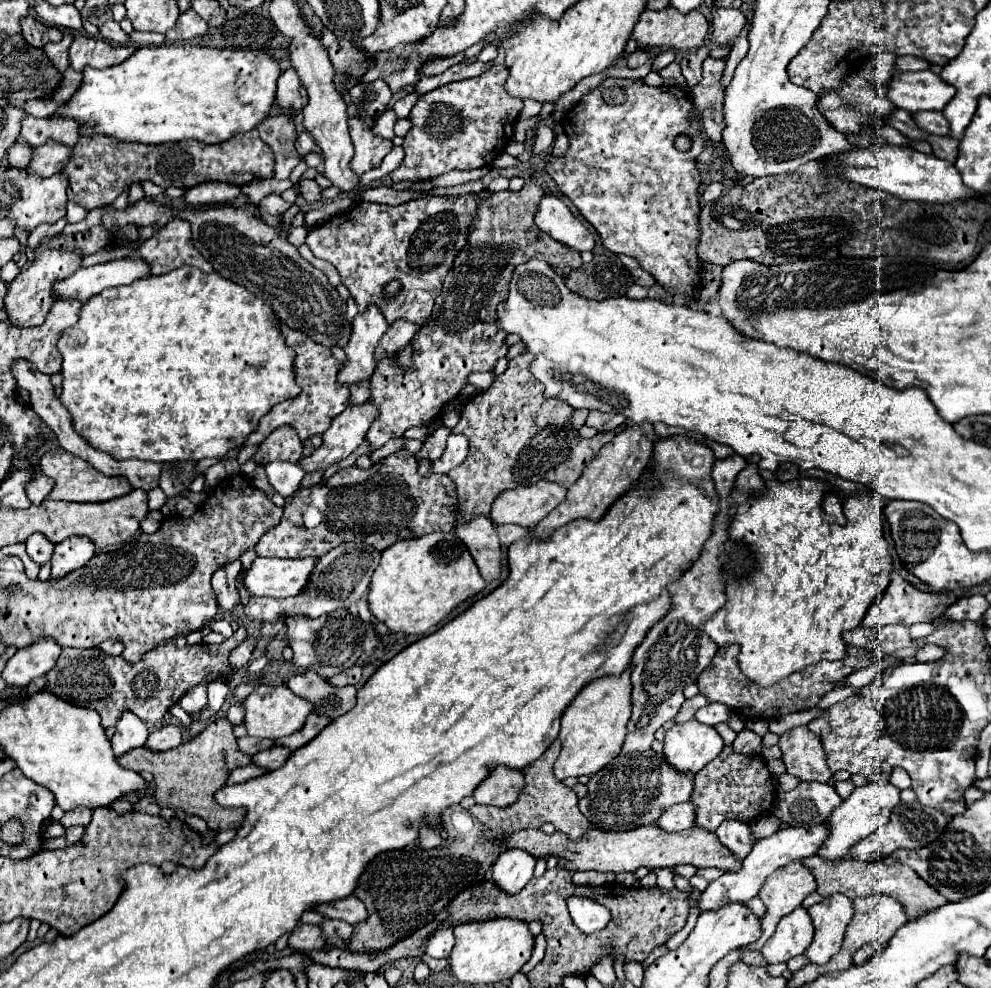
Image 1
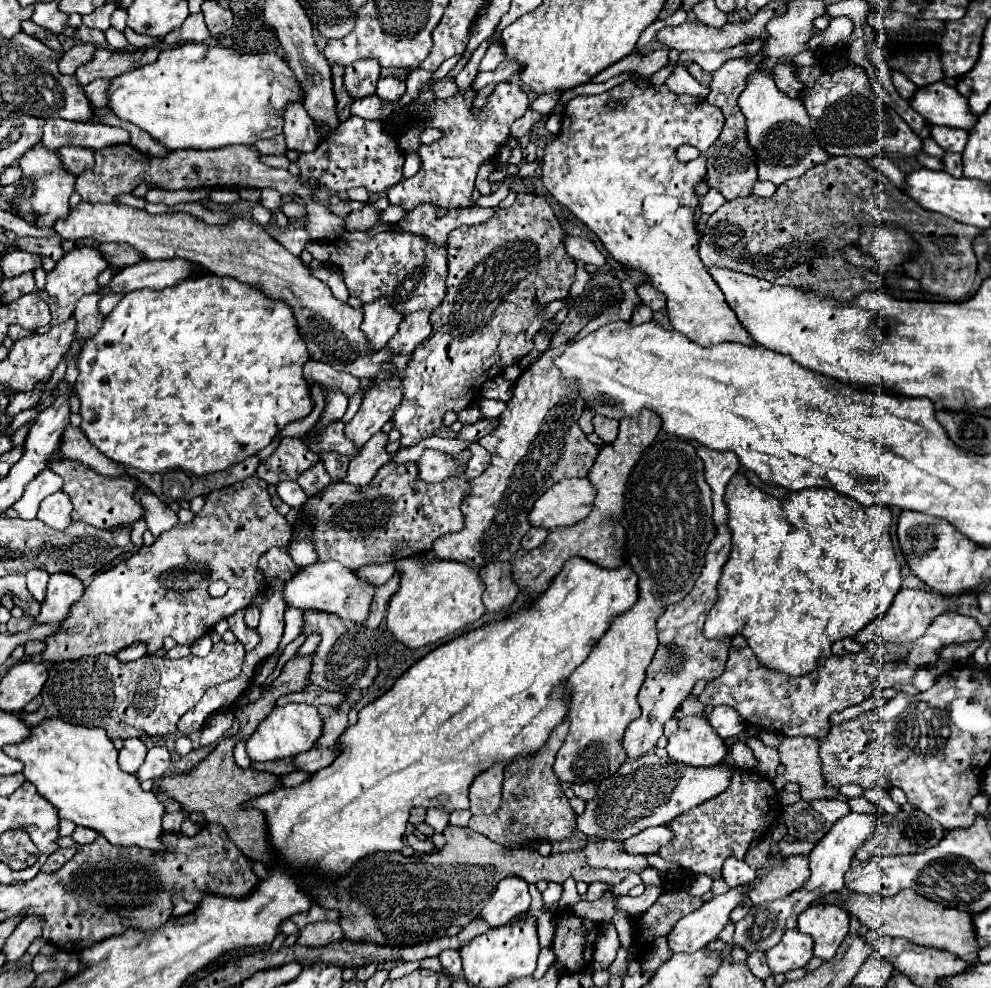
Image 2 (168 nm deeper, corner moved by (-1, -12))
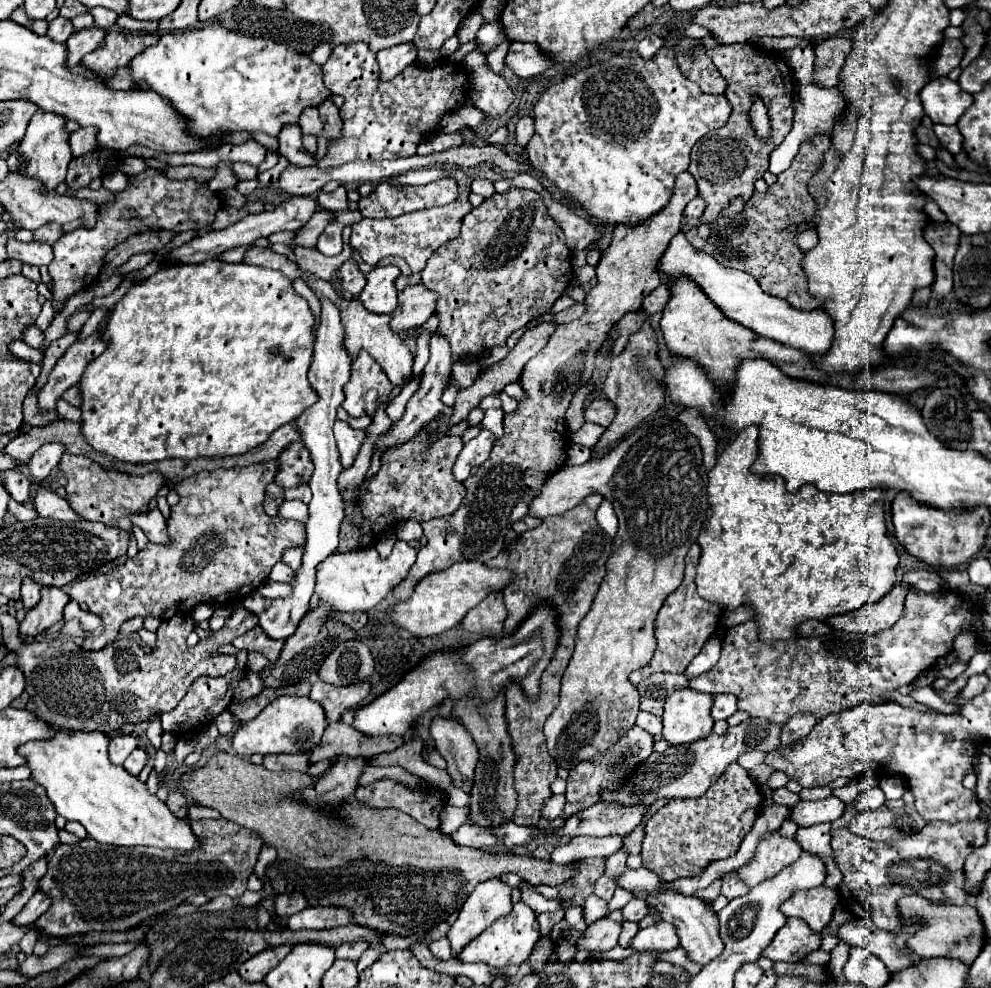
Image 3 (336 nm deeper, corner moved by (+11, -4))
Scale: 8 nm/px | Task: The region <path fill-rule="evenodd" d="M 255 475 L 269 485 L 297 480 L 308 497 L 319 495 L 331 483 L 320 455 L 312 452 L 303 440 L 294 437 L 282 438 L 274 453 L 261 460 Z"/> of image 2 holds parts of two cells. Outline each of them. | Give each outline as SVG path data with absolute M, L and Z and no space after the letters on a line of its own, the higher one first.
M284 437L274 453L261 460L255 475L269 485L277 485L283 480L296 481L320 459L320 455L312 452L300 438Z
M320 459L307 471L302 472L300 477L297 478L297 482L304 489L305 495L310 497L319 495L319 493L322 493L324 489L329 487L331 479L328 471L325 471L324 462Z

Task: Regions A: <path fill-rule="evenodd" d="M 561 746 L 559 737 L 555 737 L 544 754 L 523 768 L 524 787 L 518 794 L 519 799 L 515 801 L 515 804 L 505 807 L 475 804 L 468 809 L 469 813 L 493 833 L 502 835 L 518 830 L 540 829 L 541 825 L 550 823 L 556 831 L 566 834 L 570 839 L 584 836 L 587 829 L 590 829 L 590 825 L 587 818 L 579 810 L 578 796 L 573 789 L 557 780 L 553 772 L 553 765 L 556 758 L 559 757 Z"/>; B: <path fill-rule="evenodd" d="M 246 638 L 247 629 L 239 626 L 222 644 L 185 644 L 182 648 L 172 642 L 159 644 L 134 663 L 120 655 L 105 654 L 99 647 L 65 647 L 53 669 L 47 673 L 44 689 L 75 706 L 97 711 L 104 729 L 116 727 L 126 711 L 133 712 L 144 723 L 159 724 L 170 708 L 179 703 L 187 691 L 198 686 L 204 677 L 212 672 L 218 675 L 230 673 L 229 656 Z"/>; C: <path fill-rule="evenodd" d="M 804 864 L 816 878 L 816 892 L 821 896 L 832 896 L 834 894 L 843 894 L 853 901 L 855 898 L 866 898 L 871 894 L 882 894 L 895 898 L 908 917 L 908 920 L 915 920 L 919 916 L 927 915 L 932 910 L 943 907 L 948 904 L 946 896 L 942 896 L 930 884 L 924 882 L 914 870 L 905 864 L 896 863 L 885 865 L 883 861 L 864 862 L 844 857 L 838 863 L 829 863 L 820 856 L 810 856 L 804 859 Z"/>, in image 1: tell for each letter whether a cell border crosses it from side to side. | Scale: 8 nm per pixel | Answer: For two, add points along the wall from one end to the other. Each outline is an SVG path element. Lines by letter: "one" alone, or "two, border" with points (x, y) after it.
A: one
B: one
C: one

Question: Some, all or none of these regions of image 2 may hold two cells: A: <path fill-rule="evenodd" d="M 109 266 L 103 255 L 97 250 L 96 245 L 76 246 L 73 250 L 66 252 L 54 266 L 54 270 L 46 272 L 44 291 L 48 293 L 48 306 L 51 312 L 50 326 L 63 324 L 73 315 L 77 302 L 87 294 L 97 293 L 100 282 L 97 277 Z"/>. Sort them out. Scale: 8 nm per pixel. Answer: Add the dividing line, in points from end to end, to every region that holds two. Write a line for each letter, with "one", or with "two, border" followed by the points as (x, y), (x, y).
A: one

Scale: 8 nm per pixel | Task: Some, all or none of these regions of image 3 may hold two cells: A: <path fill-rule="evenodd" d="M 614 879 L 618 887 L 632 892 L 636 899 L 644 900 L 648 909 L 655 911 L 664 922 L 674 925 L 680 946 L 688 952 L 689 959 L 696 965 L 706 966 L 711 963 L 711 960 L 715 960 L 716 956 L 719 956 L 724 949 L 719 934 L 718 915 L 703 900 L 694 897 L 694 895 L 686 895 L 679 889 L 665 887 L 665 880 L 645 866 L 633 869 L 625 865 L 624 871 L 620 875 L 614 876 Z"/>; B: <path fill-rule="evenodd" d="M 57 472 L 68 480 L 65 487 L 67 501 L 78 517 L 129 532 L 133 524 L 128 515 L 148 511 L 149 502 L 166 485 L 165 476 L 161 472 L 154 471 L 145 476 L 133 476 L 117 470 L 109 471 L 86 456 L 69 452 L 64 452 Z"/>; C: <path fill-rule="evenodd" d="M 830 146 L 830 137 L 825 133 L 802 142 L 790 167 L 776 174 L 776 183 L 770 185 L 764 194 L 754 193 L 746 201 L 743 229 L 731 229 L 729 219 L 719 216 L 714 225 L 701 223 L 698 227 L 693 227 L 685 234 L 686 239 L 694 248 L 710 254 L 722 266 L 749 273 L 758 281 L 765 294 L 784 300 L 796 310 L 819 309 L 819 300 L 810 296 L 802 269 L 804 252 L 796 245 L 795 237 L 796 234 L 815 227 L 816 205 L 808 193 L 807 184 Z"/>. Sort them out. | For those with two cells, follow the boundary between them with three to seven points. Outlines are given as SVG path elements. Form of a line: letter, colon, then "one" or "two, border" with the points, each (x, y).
A: one
B: one
C: one

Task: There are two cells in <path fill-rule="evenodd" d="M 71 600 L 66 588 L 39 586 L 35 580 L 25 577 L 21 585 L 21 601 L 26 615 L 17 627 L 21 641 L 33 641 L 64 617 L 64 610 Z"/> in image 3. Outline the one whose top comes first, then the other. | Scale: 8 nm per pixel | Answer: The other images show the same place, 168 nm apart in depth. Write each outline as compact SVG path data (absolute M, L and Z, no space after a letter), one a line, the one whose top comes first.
M25 577L21 585L21 601L26 611L35 608L41 600L41 586L35 580Z
M41 587L38 605L26 611L23 622L18 624L17 634L21 641L33 641L64 617L64 610L71 600L66 588Z

